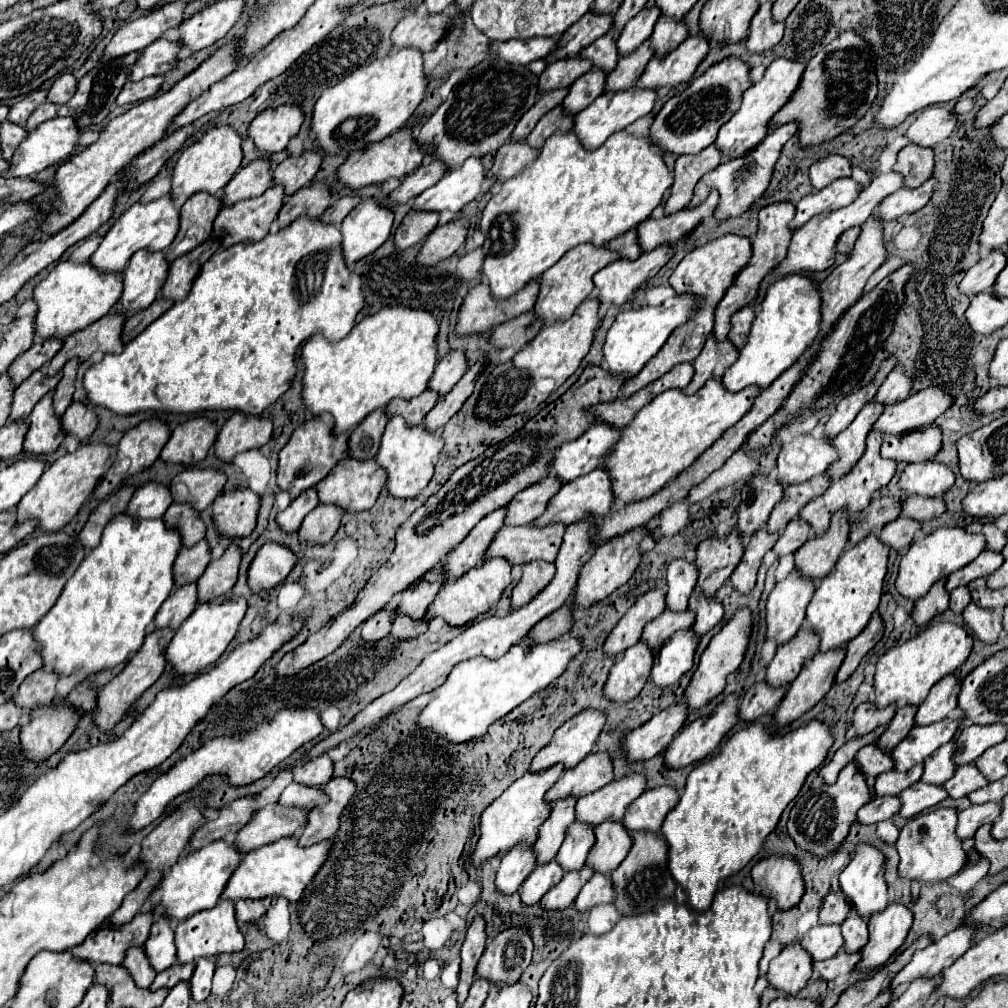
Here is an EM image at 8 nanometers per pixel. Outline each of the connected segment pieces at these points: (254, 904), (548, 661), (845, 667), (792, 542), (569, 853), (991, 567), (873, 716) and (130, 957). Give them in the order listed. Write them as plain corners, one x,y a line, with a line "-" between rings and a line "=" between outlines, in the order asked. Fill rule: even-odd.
240,899
236,901
236,917
240,921
256,921
266,913
262,899
=
564,633
558,639
532,647
520,643
512,645
512,649
498,659
474,657
462,661
456,665
456,669
452,669
446,683
436,689
436,697
424,707
418,717
418,725
424,729
432,729
450,743
462,743
474,737
482,737
492,723
508,715
534,693
546,689
552,681
556,681
580,651
582,641
578,637
570,637
570,633
=
874,613
872,621
868,623
868,629
864,629
864,633
860,633
860,637
856,637
856,641
850,641
846,645
846,657
844,657
840,669
838,669
838,673
834,677
834,683
846,681
856,671
856,667
860,665
864,655
882,639
882,633
884,633
882,619
=
794,517
794,521
790,521
786,525
786,529
780,533
780,539
778,543
774,545
774,553
776,557
784,557
784,555
790,555
794,553
796,549
800,549
810,537
810,529
808,529
808,523
806,521
800,521
=
572,823
566,831
566,839
556,855
556,863
564,871
580,871
584,867
588,849
594,845
594,831
588,825
=
986,549
980,557
976,557
976,561
972,561
972,565
966,565
964,569
958,569
956,573
952,573
952,577
946,579
946,591
950,593
952,589
956,589
960,585
968,585
974,579
988,577
1000,565
1002,565
1002,555
1000,553
992,553
992,551
=
862,703
854,709
854,717
852,717
852,729
856,733
856,737
864,737
870,731
874,731
880,725
888,725
894,717
896,705
888,705
884,709
876,709
872,703
=
144,947
128,949
126,959
122,961
122,965
132,973
136,985
140,985
140,987
150,987
152,985
152,981
156,977
156,971
152,969
150,959
148,959

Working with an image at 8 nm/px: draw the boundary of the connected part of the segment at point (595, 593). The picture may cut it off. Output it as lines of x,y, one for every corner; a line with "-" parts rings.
642,527
642,529
630,529
624,535
612,537
606,543
602,543
600,547
596,547
594,555
590,557
590,561
580,571
580,579
578,579
578,585
574,589
574,609
590,607
592,603
608,597
614,589
618,589
620,585
624,585
634,575
636,567
640,565
640,559
642,559
640,541
644,537
648,537
648,535
652,535
652,531
648,531
646,527

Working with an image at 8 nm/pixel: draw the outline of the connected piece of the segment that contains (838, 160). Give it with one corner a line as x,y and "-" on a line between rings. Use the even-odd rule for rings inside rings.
830,153
822,159
818,159
812,167
810,167
810,181
816,189
822,189
826,187
828,183
832,183
832,179
838,179
838,177
848,177
852,175
850,171
850,161
842,155
836,155
836,153

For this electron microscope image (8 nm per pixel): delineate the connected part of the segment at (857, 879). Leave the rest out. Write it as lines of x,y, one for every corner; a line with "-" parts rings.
858,845
856,857
840,873
840,889
864,921
874,913
882,913
888,907
884,855
872,845

